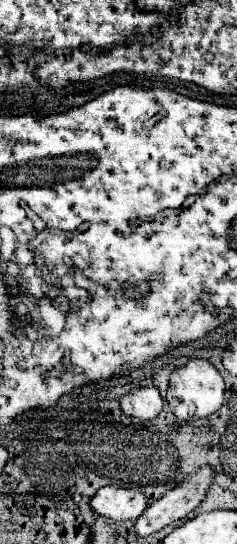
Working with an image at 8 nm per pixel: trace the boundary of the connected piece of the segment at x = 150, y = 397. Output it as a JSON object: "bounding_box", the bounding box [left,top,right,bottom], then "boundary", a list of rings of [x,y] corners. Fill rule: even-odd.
{"bounding_box":[121,388,163,420],"boundary":[[[139,388],[121,400],[121,412],[137,420],[153,420],[161,412],[161,406],[163,400],[157,388]]]}

